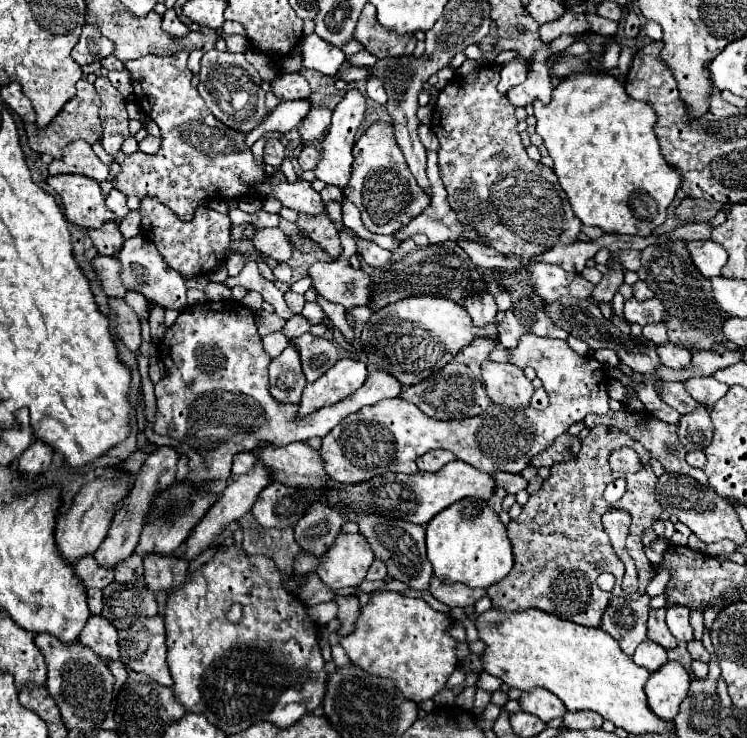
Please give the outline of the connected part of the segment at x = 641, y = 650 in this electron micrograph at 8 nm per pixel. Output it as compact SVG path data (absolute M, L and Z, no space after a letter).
M647 639L635 649L633 661L635 661L635 665L645 667L645 669L649 669L653 673L667 661L667 651L661 645L657 645L651 639Z

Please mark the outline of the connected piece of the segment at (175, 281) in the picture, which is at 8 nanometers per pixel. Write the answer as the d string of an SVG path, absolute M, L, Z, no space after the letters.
M143 235L131 237L131 239L125 241L117 259L121 263L121 281L123 281L127 291L137 291L137 293L145 295L149 303L157 303L165 309L183 311L187 307L185 281L181 281L181 275L167 265L167 261L157 251L153 241L147 241Z

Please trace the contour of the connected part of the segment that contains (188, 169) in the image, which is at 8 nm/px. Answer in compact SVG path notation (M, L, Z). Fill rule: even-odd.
M177 51L167 57L145 55L125 63L131 73L135 101L161 129L161 147L154 155L140 150L125 155L121 173L113 179L113 185L125 195L157 195L181 219L191 219L191 209L197 209L203 199L243 199L245 195L253 199L277 197L283 207L299 213L321 213L321 195L307 181L289 183L267 175L265 163L257 163L251 147L245 145L247 135L229 129L207 109L197 87L193 87L193 73L187 67L187 59L189 51Z

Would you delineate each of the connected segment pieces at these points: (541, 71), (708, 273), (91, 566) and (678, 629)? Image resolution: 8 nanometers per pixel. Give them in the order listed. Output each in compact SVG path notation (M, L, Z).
M529 67L527 79L521 85L509 89L507 97L515 107L525 107L535 99L541 99L547 103L551 99L551 91L553 91L553 85L551 85L549 67Z
M691 241L687 243L687 251L697 271L707 279L719 275L727 261L725 249L715 241Z
M85 557L75 565L75 577L85 585L85 587L97 587L105 589L113 581L113 573L109 569L101 569L93 557Z
M683 605L667 607L667 627L679 641L693 639L693 627L689 623L689 609Z

